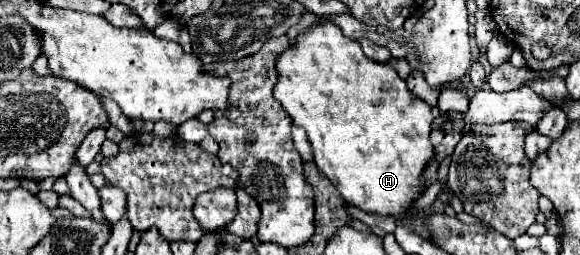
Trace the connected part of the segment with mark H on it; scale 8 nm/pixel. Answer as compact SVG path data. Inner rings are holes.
M317 20L311 28L301 32L275 62L277 84L273 96L291 116L295 126L305 128L317 168L331 180L339 194L353 206L387 216L403 216L423 188L423 168L433 156L429 142L433 108L413 96L389 64L379 64L367 58L357 40L343 36L339 26L331 20Z

